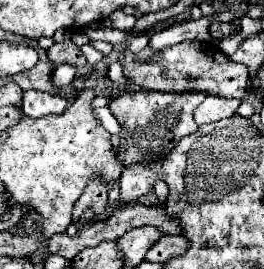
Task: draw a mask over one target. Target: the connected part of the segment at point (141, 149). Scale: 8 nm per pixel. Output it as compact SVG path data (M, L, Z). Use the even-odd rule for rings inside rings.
M121 91L109 101L109 109L115 119L123 125L125 133L125 153L117 153L117 161L123 167L135 163L151 163L163 159L183 137L197 131L193 113L199 103L205 99L203 93L159 93L159 91Z

